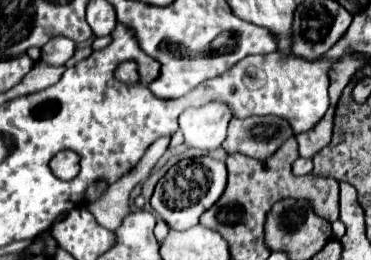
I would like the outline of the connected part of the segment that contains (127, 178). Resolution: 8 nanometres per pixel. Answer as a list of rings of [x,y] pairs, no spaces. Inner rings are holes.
[[[158,138],[144,152],[144,158],[140,158],[140,162],[136,166],[132,166],[132,170],[128,174],[124,174],[124,178],[120,178],[120,182],[110,184],[110,188],[102,194],[102,198],[98,198],[96,202],[86,206],[94,214],[96,220],[100,220],[100,222],[104,222],[102,218],[108,220],[108,224],[106,224],[108,230],[116,230],[120,226],[120,222],[124,220],[124,216],[130,212],[130,208],[128,208],[130,190],[136,184],[140,184],[144,178],[148,178],[154,164],[158,162],[158,158],[166,152],[168,142],[170,142],[170,138]]]

